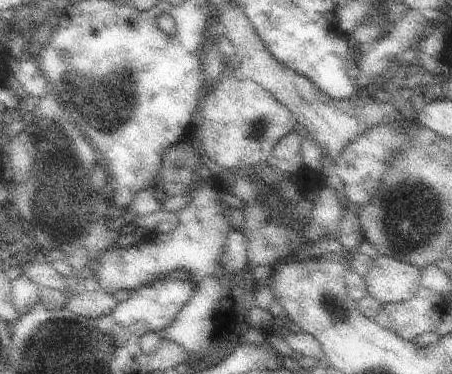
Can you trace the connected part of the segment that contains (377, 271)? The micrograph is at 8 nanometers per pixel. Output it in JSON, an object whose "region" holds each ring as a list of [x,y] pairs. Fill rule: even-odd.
{"region":[[[378,255],[374,259],[364,283],[368,289],[368,297],[376,299],[382,307],[404,303],[422,287],[420,271],[416,265],[384,255]]]}

